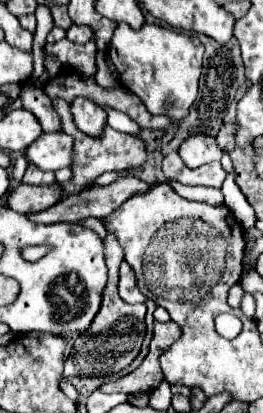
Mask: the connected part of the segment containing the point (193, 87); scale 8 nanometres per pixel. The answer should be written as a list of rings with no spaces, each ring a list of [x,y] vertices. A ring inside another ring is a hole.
[[[119,24],[109,46],[109,58],[119,72],[121,86],[135,92],[151,114],[165,114],[173,120],[189,114],[197,98],[203,68],[203,44],[199,38],[159,24],[143,24],[139,30],[133,30],[129,24]]]

